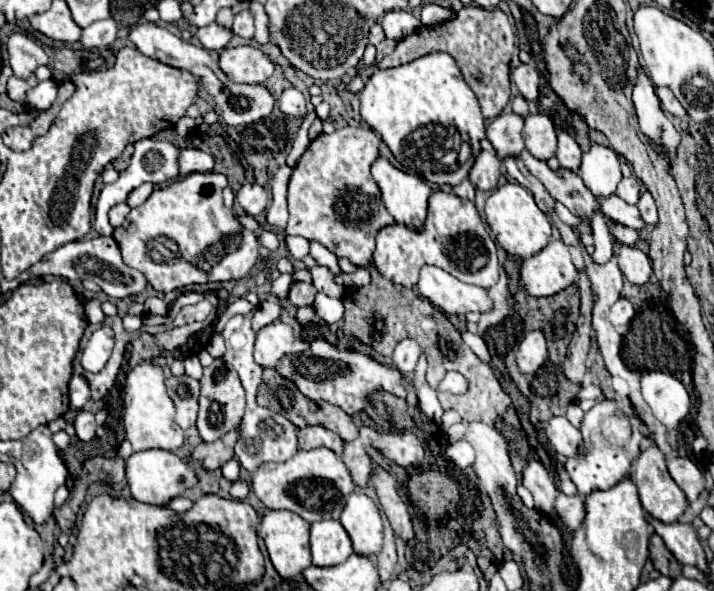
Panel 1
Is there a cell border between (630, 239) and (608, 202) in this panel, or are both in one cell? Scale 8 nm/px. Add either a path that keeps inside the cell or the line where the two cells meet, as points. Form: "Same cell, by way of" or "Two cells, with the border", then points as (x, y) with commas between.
Two cells, with the border (606, 218), (610, 218), (612, 221), (617, 222), (617, 224), (628, 226), (629, 228), (637, 230)

